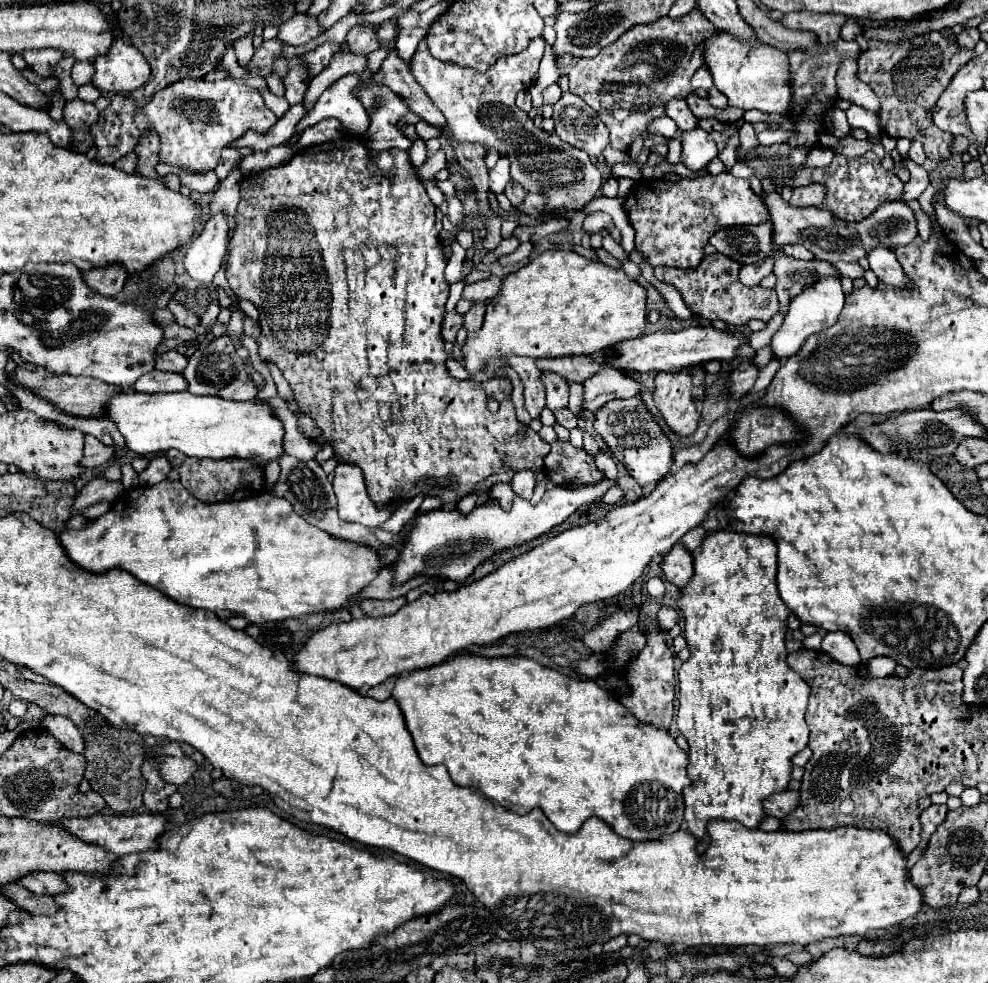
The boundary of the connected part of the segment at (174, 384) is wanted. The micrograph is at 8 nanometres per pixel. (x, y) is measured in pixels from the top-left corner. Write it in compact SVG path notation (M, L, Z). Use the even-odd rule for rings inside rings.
M147 372L137 380L133 386L137 392L183 392L187 390L185 376L183 374L173 374L173 372Z

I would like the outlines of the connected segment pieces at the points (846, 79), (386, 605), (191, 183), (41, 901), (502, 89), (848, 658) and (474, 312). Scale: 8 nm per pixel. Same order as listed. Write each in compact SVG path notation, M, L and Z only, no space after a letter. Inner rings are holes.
M843 60L837 70L837 94L841 100L849 100L857 106L863 106L871 112L879 112L879 98L871 88L857 78L857 64L853 60Z
M405 596L393 598L393 600L363 600L361 608L365 614L393 614L405 604Z
M175 168L173 172L179 174L181 182L185 186L189 186L191 190L195 190L195 192L211 192L211 190L215 190L215 186L219 182L219 178L215 176L215 172L205 172L201 176L199 174L187 174L187 172L179 170L179 168Z
M9 884L1 890L5 896L9 896L17 906L21 906L23 910L37 914L37 916L53 916L57 914L61 908L57 906L53 896L39 896L39 894L31 894L25 888L17 886L17 884Z
M421 38L417 52L409 62L409 70L413 72L417 84L425 88L425 94L447 118L453 140L457 144L485 144L485 148L497 150L501 158L507 158L511 162L511 178L519 182L525 192L545 196L543 218L551 220L565 218L573 210L585 208L585 204L589 204L601 188L601 174L585 150L561 140L555 132L545 132L529 118L525 110L517 108L515 104L517 92L531 86L543 50L545 40L537 38L529 42L525 52L505 56L489 70L477 72L473 68L461 68L459 64L433 58L427 48L427 40Z
M827 632L821 642L821 650L845 666L857 666L861 662L851 636L845 632Z
M477 302L477 306L473 306L467 314L465 314L465 330L467 332L475 332L475 330L479 330L481 328L481 324L483 324L483 316L485 316L485 306L483 306L483 302Z

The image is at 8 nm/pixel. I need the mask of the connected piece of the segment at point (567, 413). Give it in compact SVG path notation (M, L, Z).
M559 408L559 410L555 412L555 418L557 418L557 422L559 422L561 426L565 426L567 430L571 430L571 428L577 426L577 416L575 416L569 408Z

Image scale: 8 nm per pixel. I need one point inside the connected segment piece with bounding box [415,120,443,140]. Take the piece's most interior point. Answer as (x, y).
(426, 131)

